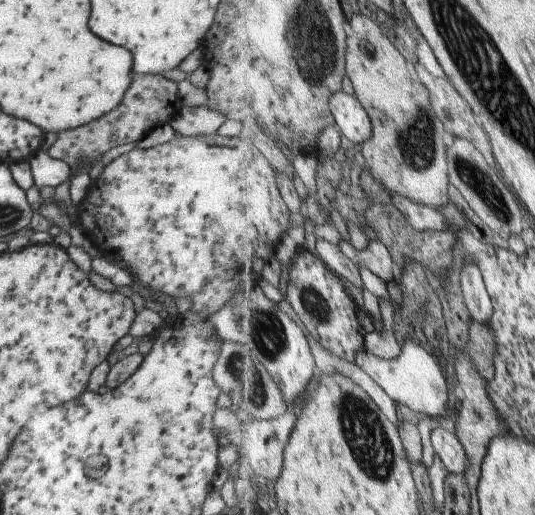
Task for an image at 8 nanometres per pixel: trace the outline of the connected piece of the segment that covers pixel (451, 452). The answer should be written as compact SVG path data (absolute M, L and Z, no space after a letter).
M437 427L431 431L431 444L449 474L464 475L467 472L468 454L456 433Z

